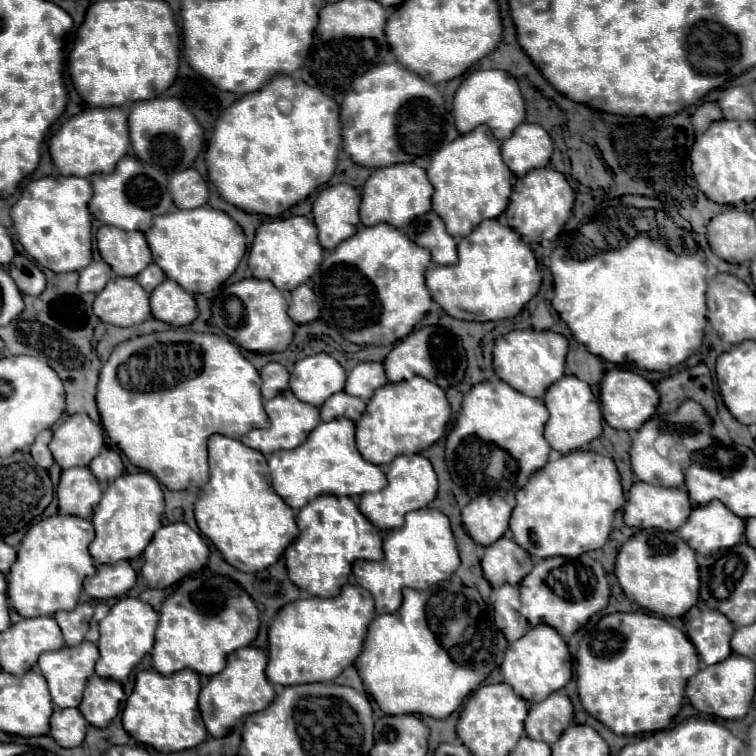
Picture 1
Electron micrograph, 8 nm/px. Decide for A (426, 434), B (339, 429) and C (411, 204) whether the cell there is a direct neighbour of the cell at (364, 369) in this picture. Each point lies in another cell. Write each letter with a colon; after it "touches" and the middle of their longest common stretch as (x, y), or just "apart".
A: touches (374, 391)
B: apart
C: apart

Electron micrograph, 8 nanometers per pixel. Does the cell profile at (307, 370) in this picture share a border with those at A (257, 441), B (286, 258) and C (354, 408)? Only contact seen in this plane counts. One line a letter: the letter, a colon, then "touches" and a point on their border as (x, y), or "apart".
A: touches (301, 400)
B: apart
C: touches (329, 396)

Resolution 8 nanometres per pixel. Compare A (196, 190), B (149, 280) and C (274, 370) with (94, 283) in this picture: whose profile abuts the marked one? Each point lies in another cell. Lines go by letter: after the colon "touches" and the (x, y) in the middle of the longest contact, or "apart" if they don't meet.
A: apart
B: apart
C: apart

